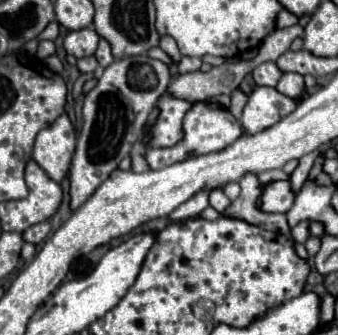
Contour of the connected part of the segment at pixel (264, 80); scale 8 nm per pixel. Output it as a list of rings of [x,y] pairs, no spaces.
[[[268,61],[268,63],[258,65],[258,67],[252,71],[252,77],[254,77],[254,83],[256,83],[256,85],[276,87],[276,81],[282,77],[282,71],[276,67],[276,63]]]

